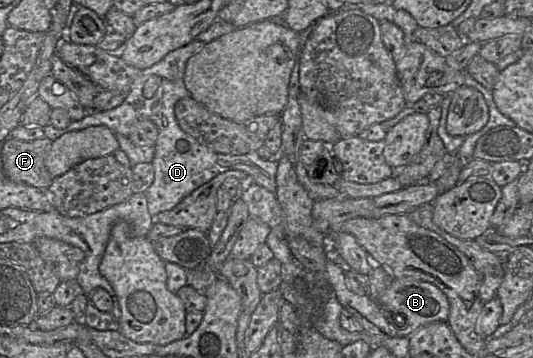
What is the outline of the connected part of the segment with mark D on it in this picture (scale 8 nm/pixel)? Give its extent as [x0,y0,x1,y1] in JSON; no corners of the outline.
[43,40,277,217]

